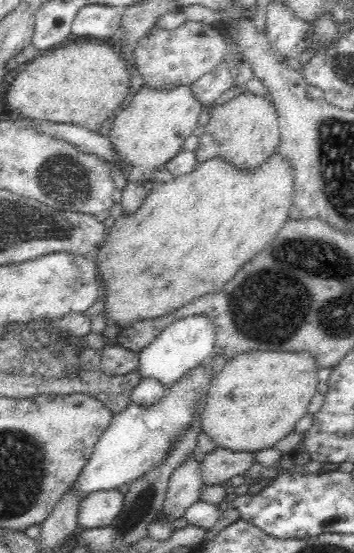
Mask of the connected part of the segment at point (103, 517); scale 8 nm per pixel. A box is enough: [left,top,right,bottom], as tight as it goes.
[77,489,124,530]

